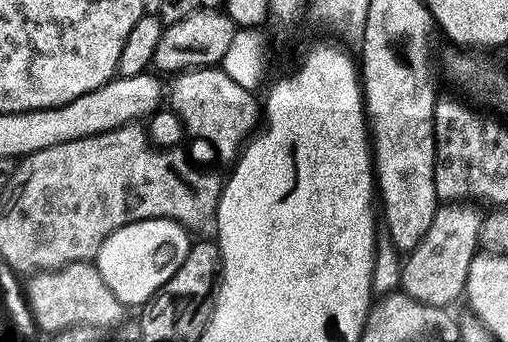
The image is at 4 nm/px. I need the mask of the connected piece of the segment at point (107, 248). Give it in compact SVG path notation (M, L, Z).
M164 218L130 222L125 228L117 228L117 232L100 244L99 254L93 261L113 296L121 299L124 307L139 308L166 284L177 268L181 268L193 245L193 238L187 234L190 234L188 227Z

